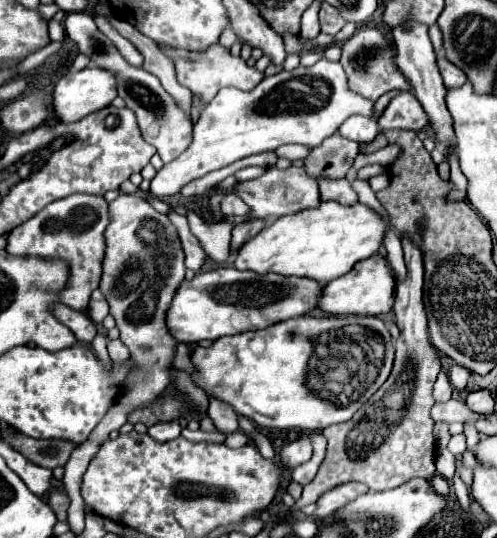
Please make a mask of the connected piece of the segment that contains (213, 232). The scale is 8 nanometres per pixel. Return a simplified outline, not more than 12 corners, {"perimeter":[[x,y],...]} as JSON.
{"perimeter":[[187,210],[191,232],[211,260],[229,258],[233,226],[207,224]]}

